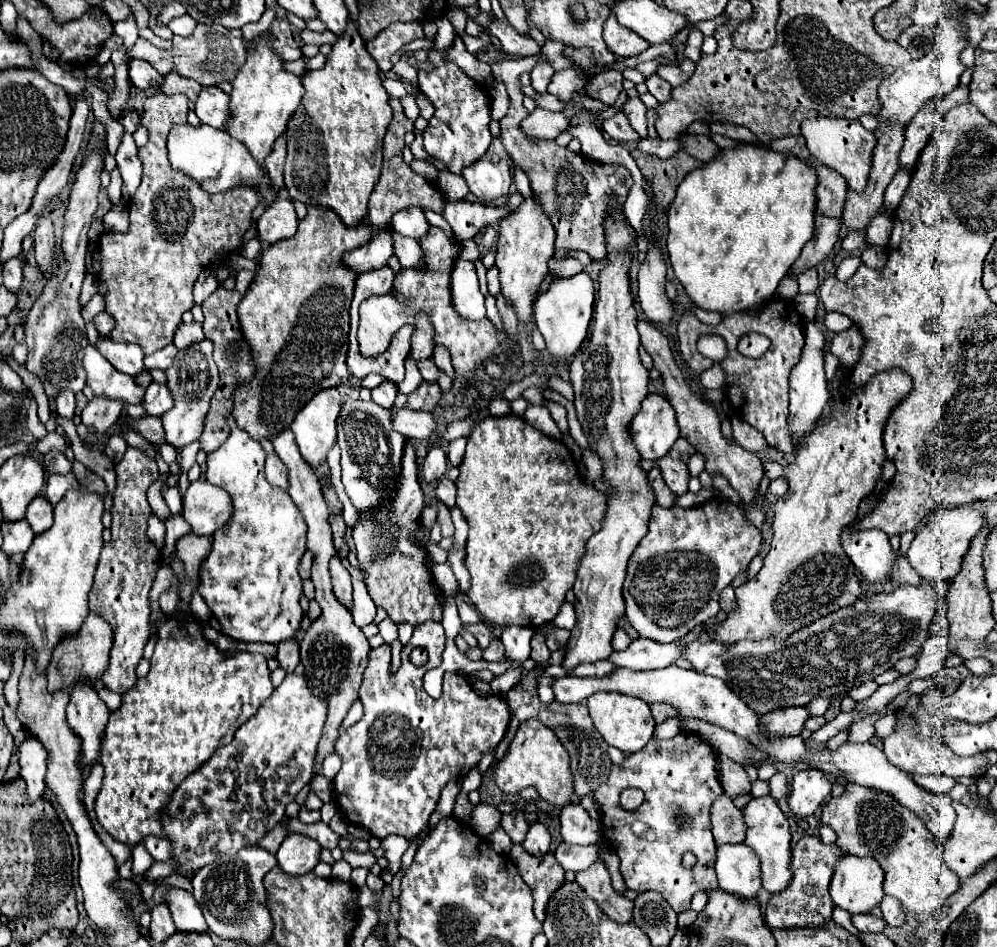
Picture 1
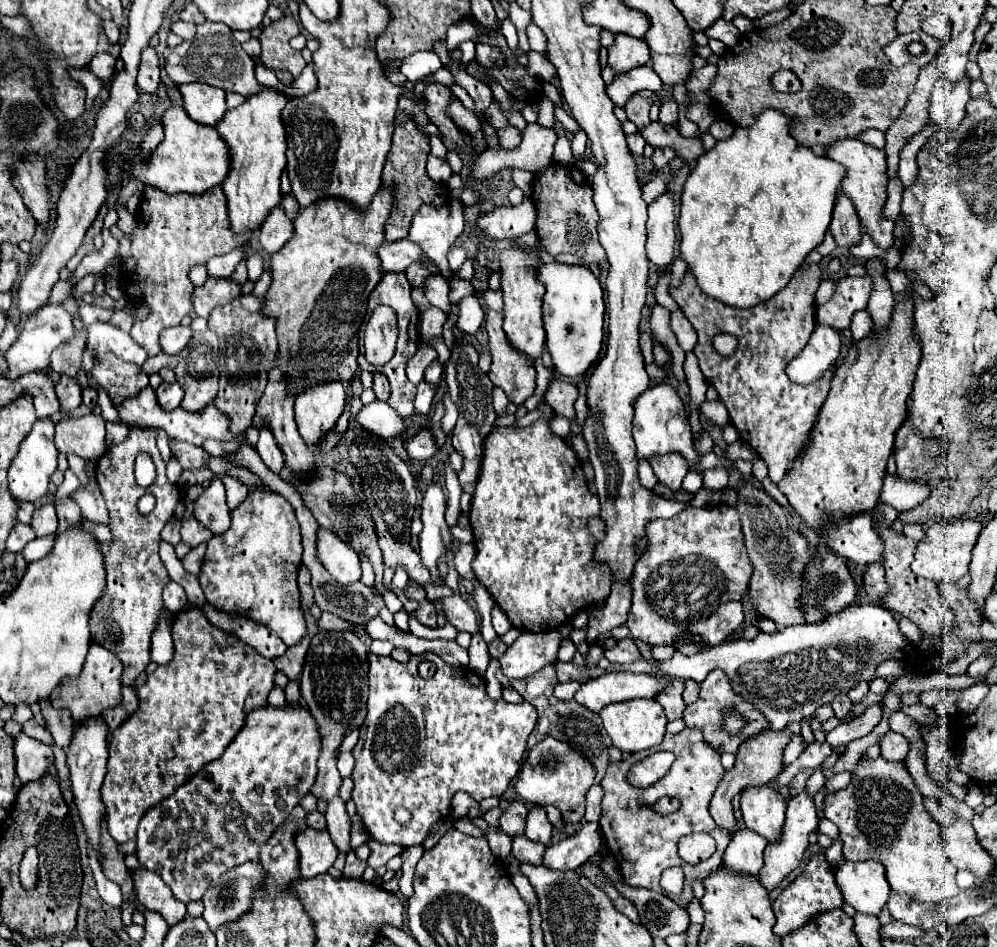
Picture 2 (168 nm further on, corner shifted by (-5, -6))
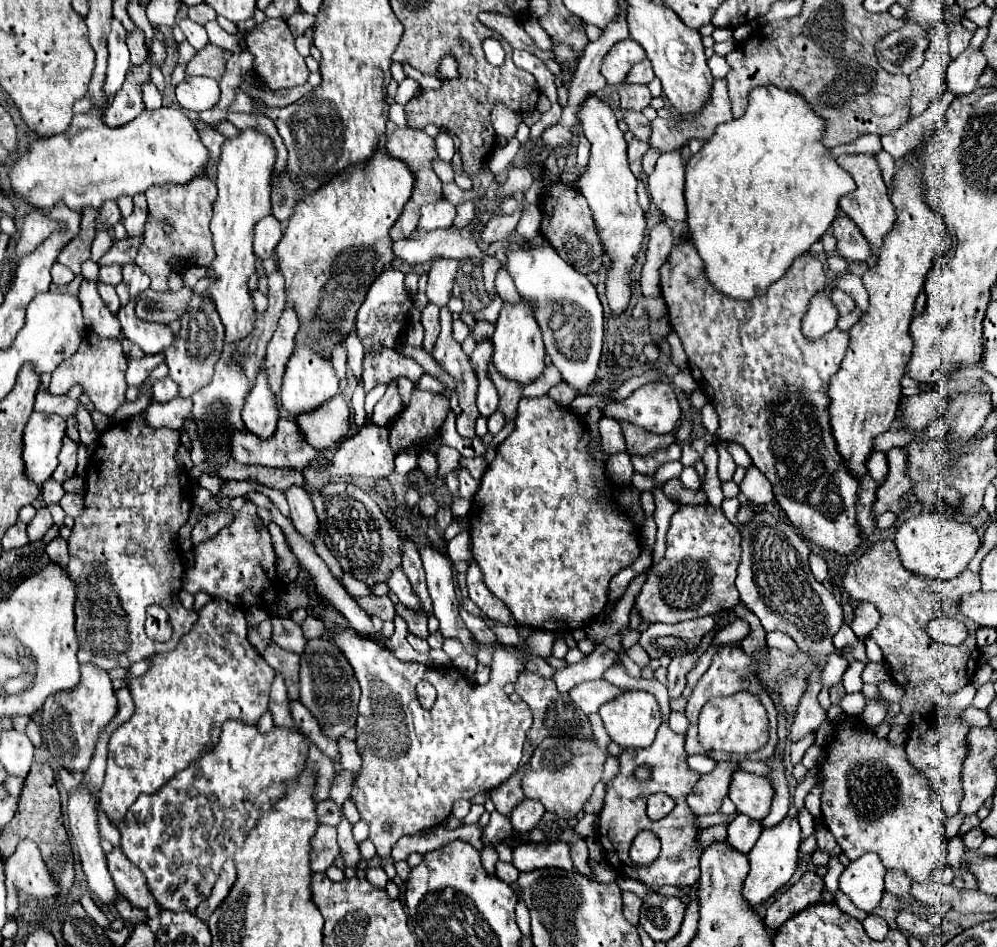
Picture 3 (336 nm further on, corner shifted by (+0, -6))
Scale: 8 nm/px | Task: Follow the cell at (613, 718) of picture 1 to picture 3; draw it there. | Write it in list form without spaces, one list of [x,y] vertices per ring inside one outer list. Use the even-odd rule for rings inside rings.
[[[629,691],[625,695],[605,703],[599,709],[599,715],[603,719],[607,735],[623,749],[629,749],[629,747],[649,747],[653,743],[653,739],[655,739],[657,727],[661,725],[659,705],[657,705],[655,697],[651,693],[645,693],[645,691]]]

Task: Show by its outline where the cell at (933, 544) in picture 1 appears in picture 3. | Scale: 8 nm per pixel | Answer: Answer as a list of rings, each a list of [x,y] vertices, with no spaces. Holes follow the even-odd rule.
[[[939,511],[905,519],[899,525],[897,535],[895,535],[895,547],[899,551],[901,565],[915,575],[931,577],[931,579],[957,577],[961,571],[967,569],[967,563],[973,559],[979,545],[981,545],[981,539],[973,525],[959,523],[955,519],[947,519]]]

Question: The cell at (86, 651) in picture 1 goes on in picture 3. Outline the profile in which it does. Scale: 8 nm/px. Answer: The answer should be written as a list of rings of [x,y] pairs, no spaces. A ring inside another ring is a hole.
[[[83,663],[79,685],[69,691],[51,695],[43,705],[43,715],[41,715],[43,739],[55,763],[73,773],[83,773],[93,757],[99,731],[115,717],[115,713],[117,713],[117,697],[109,673],[93,663]]]

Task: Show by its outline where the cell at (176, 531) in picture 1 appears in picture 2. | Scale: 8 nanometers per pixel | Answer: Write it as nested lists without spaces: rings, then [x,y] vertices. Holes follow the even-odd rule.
[[[194,517],[190,519],[182,519],[182,529],[180,529],[182,541],[188,543],[190,547],[196,547],[200,543],[206,543],[214,533],[206,527],[202,527],[202,523],[198,523]]]

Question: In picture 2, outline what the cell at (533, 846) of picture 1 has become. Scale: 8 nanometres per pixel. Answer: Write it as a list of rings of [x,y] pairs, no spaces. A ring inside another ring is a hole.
[[[532,807],[528,811],[528,815],[526,815],[526,831],[524,831],[524,835],[530,841],[548,843],[550,833],[552,833],[552,823],[548,821],[548,815],[546,815],[544,807]]]

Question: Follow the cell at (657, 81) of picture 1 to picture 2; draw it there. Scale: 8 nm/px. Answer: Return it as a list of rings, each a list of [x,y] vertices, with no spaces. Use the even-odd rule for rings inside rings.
[[[672,97],[662,99],[662,107],[660,107],[660,121],[664,125],[672,125],[676,127],[676,113],[678,113],[678,105]]]

